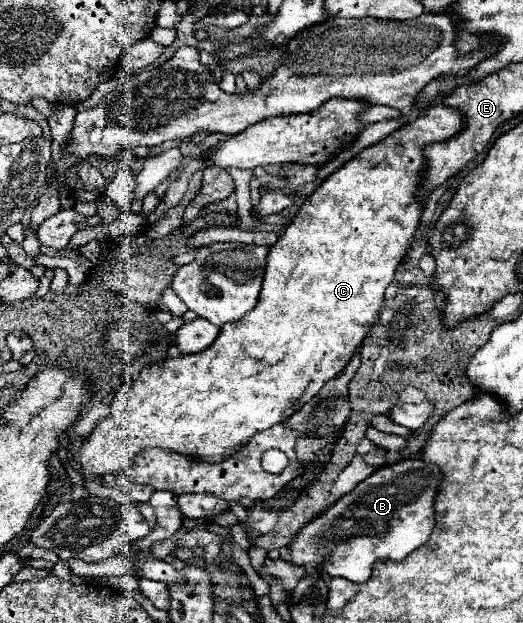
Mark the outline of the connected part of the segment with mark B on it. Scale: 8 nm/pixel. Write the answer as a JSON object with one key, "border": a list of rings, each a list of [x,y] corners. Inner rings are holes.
{"border":[[[421,459],[381,467],[353,491],[335,501],[323,515],[315,517],[295,533],[289,547],[289,561],[295,567],[319,567],[329,577],[343,577],[365,583],[375,561],[401,561],[421,547],[433,531],[433,497],[439,487],[439,469]]]}

